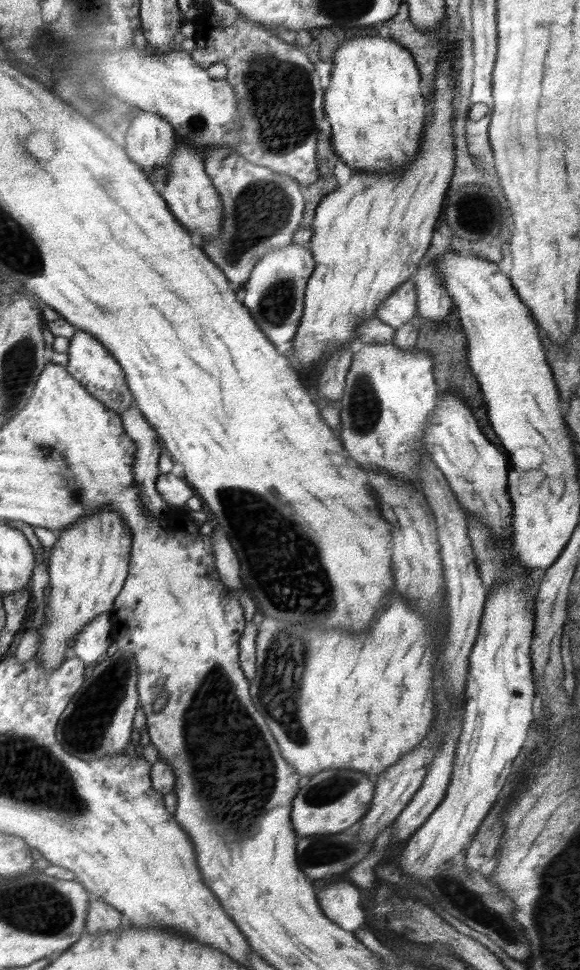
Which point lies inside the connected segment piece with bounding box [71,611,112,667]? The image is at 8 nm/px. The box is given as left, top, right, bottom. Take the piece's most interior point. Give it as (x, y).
(92, 643)

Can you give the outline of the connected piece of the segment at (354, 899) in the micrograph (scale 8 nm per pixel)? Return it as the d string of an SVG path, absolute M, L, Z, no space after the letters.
M338 882L326 885L318 892L321 912L346 931L354 932L362 927L364 908L362 892L353 883Z

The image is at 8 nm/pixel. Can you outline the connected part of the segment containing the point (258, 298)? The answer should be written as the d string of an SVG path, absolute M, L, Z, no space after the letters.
M292 242L286 247L262 255L242 286L246 292L243 305L262 332L276 346L292 341L296 335L304 310L307 282L314 272L314 267L315 262L309 247Z

